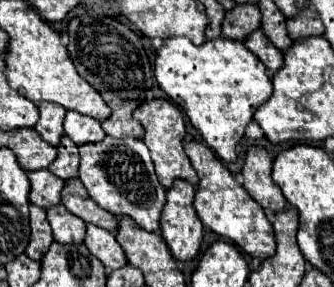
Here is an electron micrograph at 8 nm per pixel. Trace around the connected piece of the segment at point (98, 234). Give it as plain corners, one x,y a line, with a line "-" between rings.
87,225
85,245
105,265
107,271
115,271
127,263
127,257
121,245
117,243
115,235
97,225

